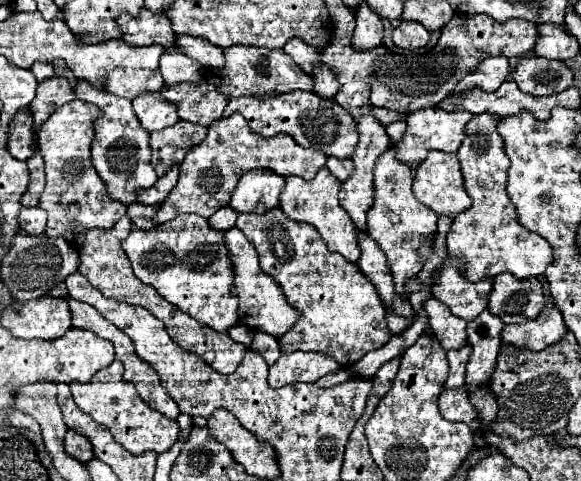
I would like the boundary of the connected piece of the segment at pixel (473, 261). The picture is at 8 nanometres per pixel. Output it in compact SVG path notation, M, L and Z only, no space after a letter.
M489 113L473 115L465 127L465 139L457 151L457 159L465 177L465 189L473 199L473 205L455 217L447 233L447 245L449 255L463 261L463 277L469 281L497 277L503 271L517 279L539 277L553 263L553 251L549 243L517 223L515 207L505 191L509 157L505 155L503 139L497 133L499 121L501 117Z

